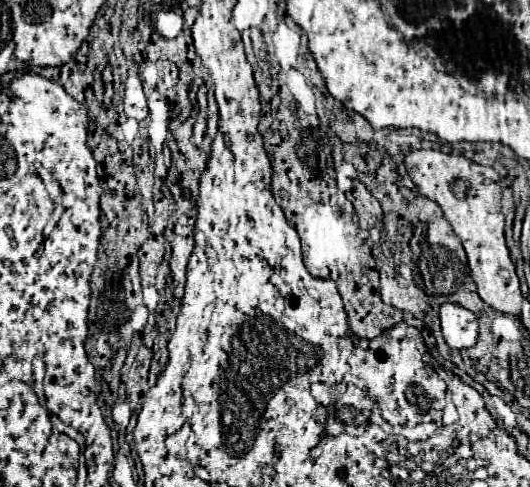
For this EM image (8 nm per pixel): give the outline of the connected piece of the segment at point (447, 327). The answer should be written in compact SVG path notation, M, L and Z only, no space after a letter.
M445 303L439 315L441 315L443 337L449 347L469 349L477 343L479 323L477 323L477 317L469 309L455 303Z

